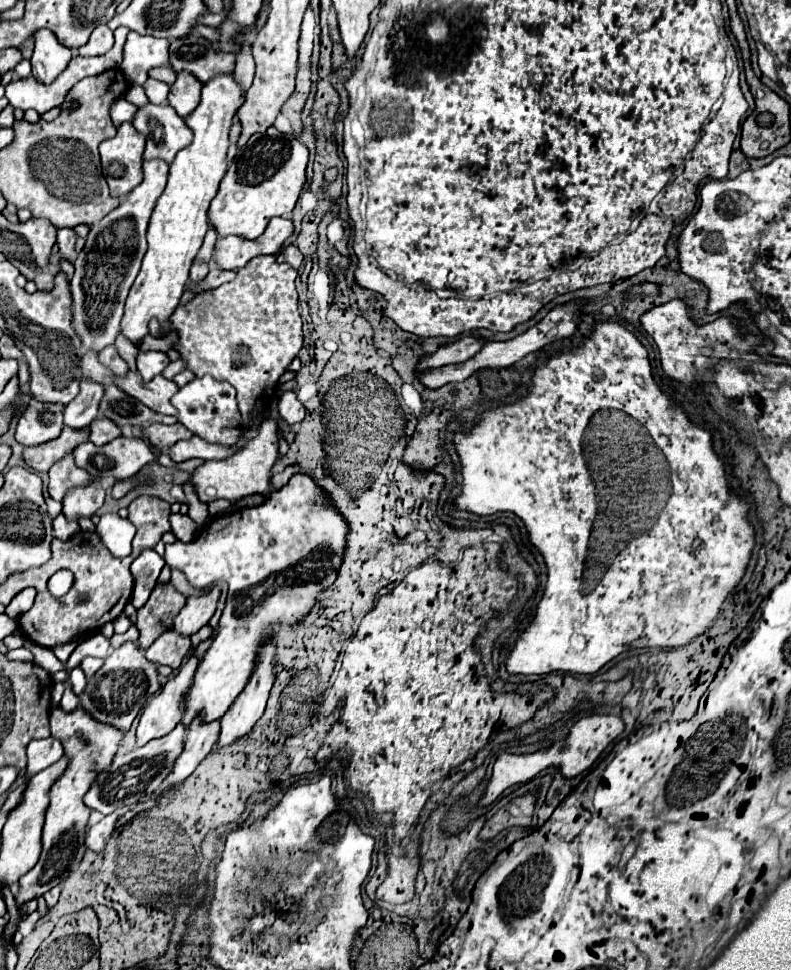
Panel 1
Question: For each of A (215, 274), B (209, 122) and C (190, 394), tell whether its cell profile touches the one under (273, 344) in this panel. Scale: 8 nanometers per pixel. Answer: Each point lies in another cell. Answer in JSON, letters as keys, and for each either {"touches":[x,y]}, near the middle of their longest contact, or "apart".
{"A":{"touches":[218,286]},"B":{"touches":[171,317]},"C":{"touches":[233,389]}}

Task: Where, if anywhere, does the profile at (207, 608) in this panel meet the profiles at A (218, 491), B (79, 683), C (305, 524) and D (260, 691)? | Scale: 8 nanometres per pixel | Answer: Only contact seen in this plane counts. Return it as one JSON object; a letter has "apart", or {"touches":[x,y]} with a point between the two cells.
{"A":"apart","B":"apart","C":{"touches":[211,588]},"D":"apart"}

